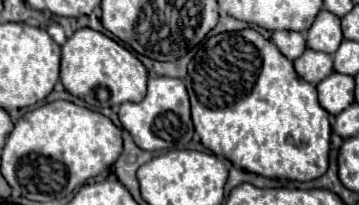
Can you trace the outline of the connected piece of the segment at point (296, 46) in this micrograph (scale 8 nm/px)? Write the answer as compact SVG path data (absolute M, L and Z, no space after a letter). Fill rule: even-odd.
M276 31L272 41L290 61L298 59L306 51L306 39L298 31Z

